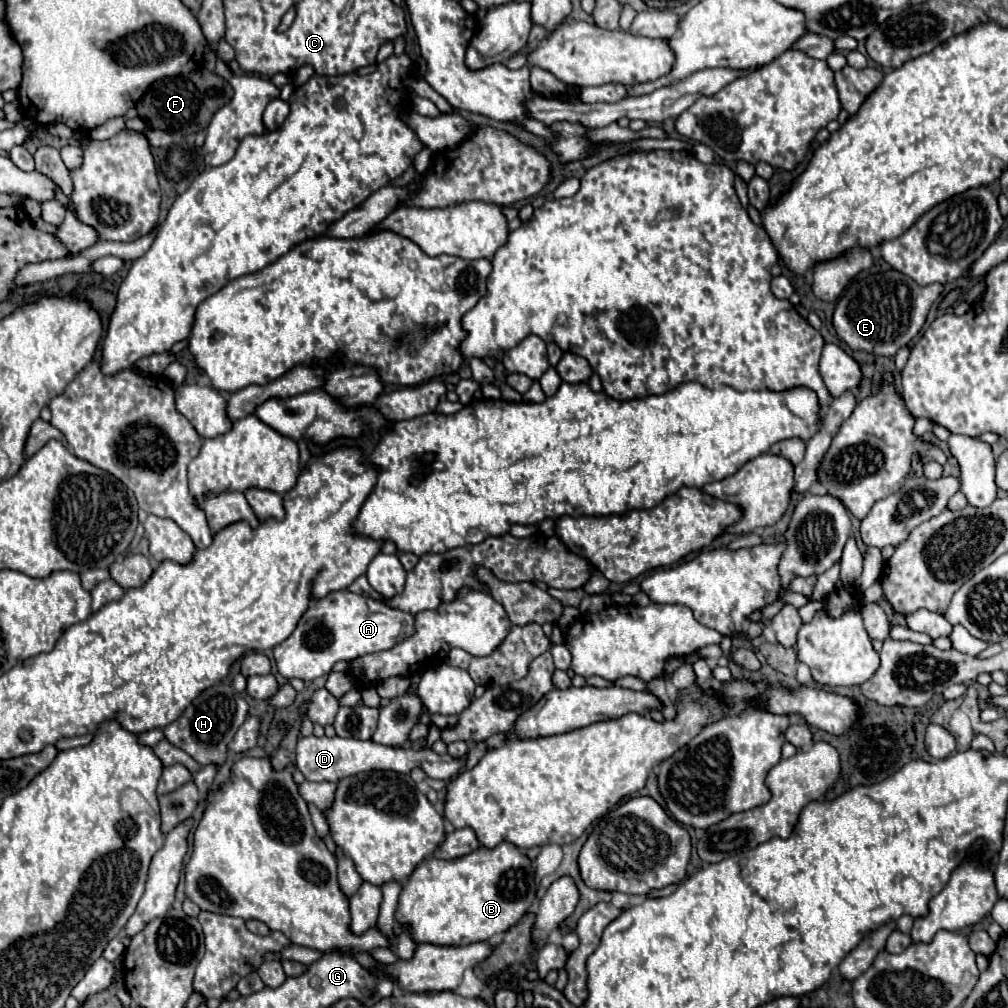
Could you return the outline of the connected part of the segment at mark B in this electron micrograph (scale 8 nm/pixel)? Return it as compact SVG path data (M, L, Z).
M500 842L496 848L480 846L454 860L426 858L420 862L402 886L394 918L408 928L416 944L466 946L512 928L532 906L536 888L538 880L534 878L530 858L514 844Z

